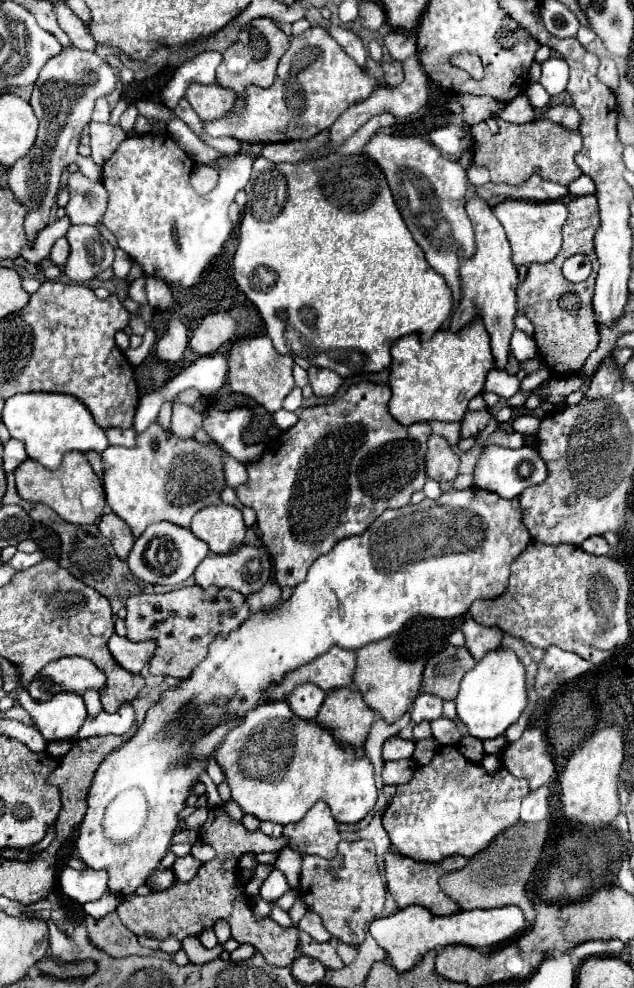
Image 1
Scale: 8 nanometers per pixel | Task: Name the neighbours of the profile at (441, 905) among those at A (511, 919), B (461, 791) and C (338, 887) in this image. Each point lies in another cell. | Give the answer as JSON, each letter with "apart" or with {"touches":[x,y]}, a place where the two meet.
{"A":{"touches":[429,910]},"B":{"touches":[428,861]},"C":{"touches":[385,880]}}

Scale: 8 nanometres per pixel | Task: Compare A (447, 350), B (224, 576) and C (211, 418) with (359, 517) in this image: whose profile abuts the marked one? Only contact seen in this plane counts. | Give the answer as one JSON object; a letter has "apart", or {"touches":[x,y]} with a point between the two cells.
{"A":{"touches":[393,416]},"B":{"touches":[271,559]},"C":{"touches":[257,459]}}

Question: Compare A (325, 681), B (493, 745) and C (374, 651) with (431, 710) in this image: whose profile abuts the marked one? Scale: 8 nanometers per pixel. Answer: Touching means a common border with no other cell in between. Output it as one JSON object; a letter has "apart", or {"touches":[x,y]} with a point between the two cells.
{"A":"apart","B":"apart","C":{"touches":[413,701]}}

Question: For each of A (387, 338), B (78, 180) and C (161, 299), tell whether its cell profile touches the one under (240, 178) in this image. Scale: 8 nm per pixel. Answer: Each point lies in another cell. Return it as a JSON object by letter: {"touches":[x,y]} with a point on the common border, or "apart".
{"A":{"touches":[250,173]},"B":{"touches":[107,199]},"C":{"touches":[161,280]}}

